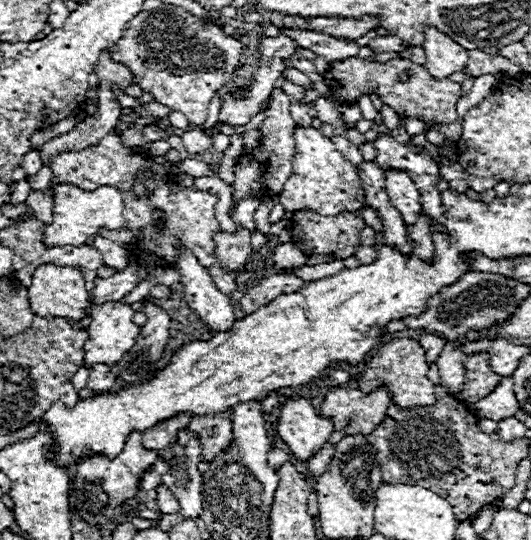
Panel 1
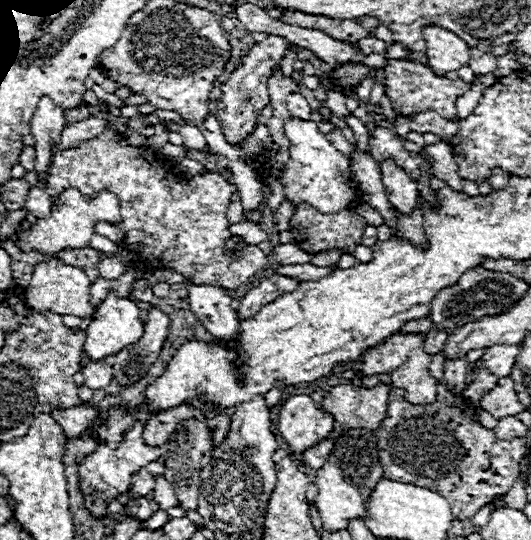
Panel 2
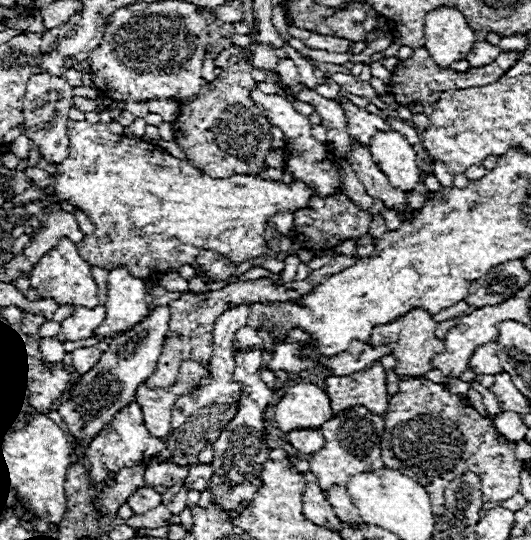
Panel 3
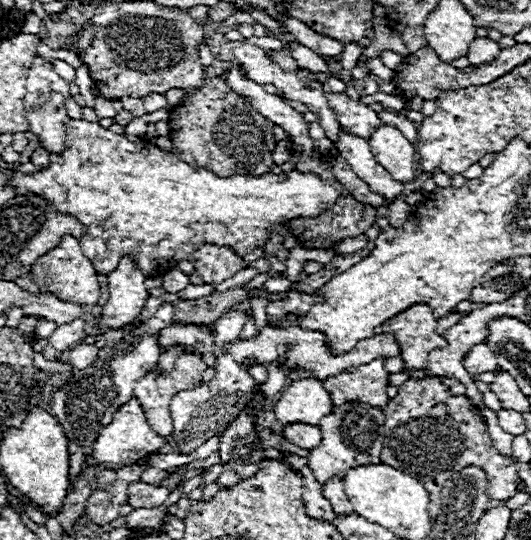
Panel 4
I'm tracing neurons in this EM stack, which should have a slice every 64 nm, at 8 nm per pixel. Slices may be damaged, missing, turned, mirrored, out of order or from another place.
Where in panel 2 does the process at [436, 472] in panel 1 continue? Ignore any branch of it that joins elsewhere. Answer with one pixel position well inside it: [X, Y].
[441, 445]

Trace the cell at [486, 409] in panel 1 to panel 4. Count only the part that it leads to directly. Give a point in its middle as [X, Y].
[505, 386]

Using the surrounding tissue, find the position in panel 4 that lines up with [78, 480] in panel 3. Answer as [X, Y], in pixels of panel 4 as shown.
[78, 480]

